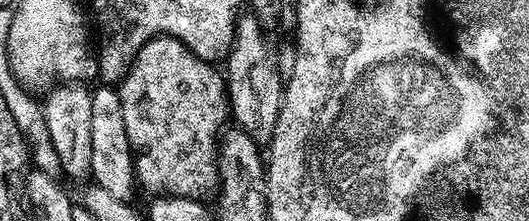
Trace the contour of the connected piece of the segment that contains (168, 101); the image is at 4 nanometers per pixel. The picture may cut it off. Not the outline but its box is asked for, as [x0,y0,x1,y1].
[118,37,230,200]

